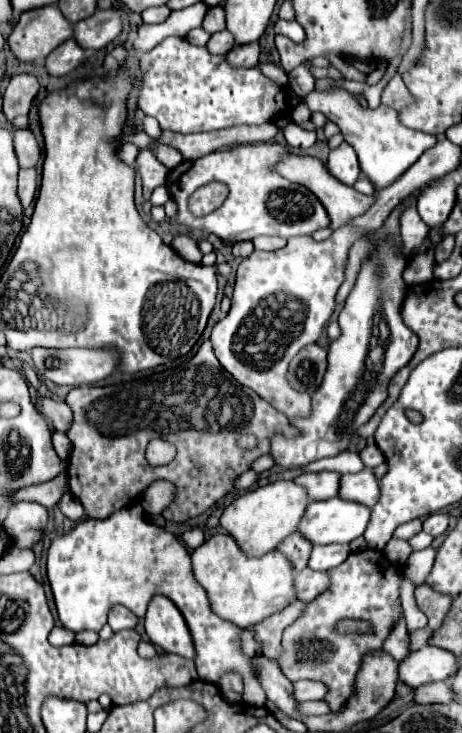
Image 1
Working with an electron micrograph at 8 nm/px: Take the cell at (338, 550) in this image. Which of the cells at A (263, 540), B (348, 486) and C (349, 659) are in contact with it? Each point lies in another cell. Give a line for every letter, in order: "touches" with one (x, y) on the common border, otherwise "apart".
A: apart
B: apart
C: touches (340, 563)

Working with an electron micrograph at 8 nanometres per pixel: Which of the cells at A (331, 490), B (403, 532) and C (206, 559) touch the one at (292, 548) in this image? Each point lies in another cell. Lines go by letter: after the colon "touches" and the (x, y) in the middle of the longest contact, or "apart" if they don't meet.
A: apart
B: apart
C: touches (288, 559)

